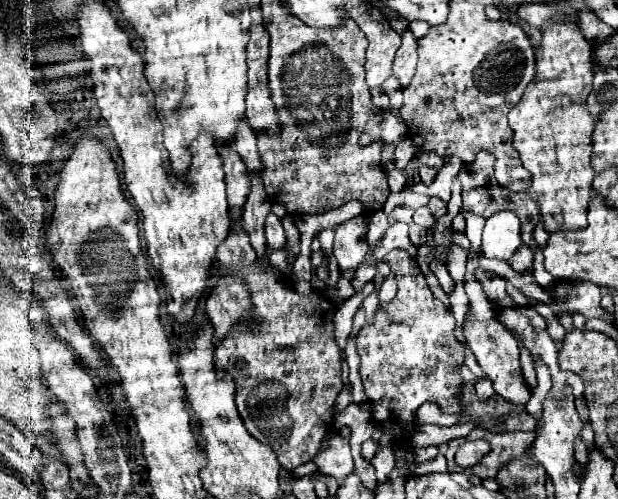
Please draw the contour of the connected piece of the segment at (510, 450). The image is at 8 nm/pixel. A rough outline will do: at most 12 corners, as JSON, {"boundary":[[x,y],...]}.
{"boundary":[[523,431],[499,435],[470,433],[487,439],[485,478],[494,478],[509,459],[521,457],[535,439]]}

